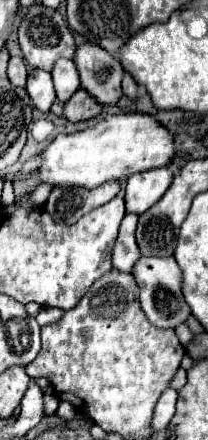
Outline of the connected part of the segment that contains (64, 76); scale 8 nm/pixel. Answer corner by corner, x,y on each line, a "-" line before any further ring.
57,60
53,70
53,82
55,82
55,92
57,92
57,98
61,102
67,102
77,90
79,90
79,74
77,74
77,68
71,60

